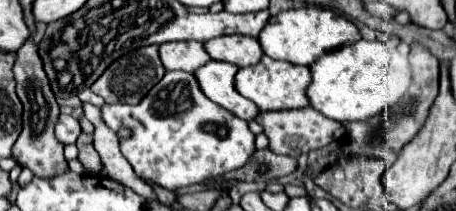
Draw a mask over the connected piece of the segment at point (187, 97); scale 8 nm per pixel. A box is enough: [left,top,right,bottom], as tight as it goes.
[102,72,256,190]

